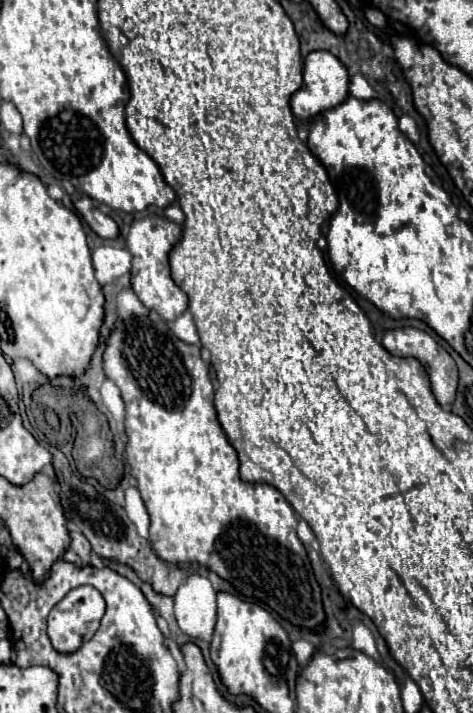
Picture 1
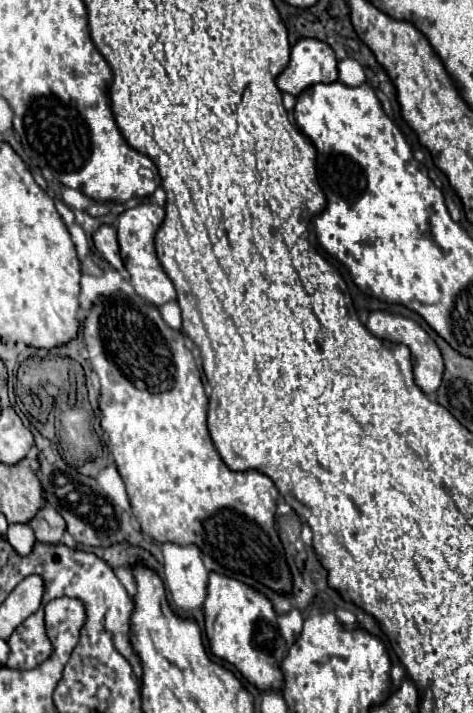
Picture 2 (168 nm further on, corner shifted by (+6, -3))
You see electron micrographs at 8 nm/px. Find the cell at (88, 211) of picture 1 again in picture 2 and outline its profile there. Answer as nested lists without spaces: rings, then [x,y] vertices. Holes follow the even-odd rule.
[[[101,225],[93,233],[93,243],[101,251],[101,255],[111,263],[111,267],[123,269],[123,261],[119,257],[119,245],[117,245],[117,231],[115,231],[115,227]]]

